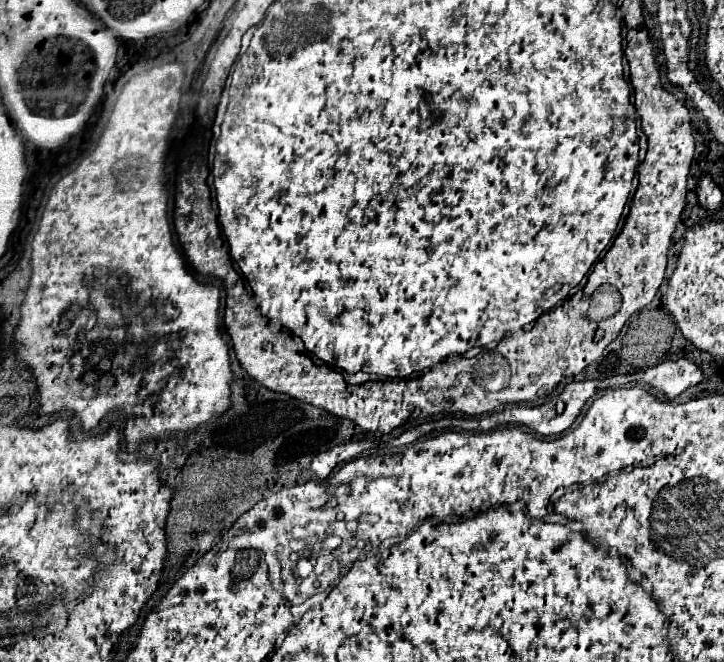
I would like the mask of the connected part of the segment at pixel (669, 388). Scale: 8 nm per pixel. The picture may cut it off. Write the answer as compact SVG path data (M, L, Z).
M689 359L665 361L661 365L649 367L647 371L639 371L637 377L639 377L639 381L647 383L649 387L661 391L665 399L675 399L687 387L703 381L701 369Z

